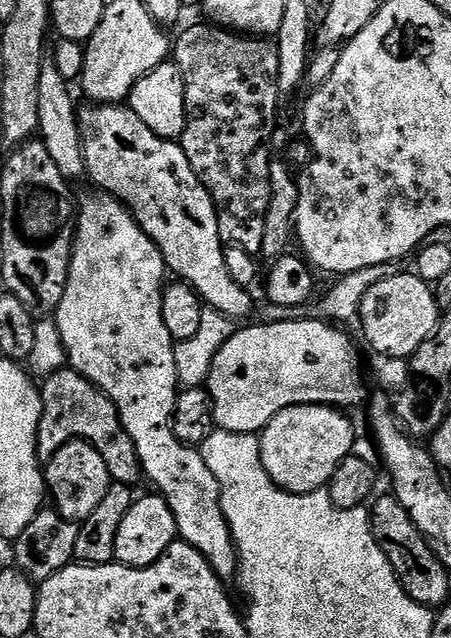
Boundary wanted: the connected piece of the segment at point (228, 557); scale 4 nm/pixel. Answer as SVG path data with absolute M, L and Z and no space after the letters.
M92 190L79 200L79 215L73 237L73 257L69 263L67 290L59 302L55 319L63 338L68 367L74 368L108 394L117 407L122 426L131 434L139 454L141 471L175 514L177 535L195 546L215 570L220 580L232 581L238 575L237 547L221 505L221 487L207 470L200 451L194 445L179 442L173 429L175 402L179 391L173 335L163 326L163 294L167 287L165 259L153 239L141 229L128 208L108 192Z

